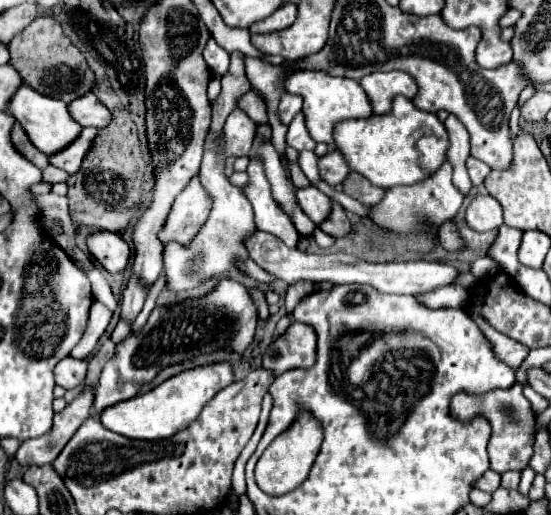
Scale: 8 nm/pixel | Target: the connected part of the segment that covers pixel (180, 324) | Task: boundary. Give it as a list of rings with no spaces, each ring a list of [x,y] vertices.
[[[222,279],[220,285],[202,299],[186,299],[186,301],[170,305],[170,307],[156,307],[150,315],[146,327],[138,335],[128,335],[126,341],[116,347],[116,355],[104,365],[100,381],[94,389],[94,405],[92,405],[94,413],[100,415],[106,407],[130,399],[130,395],[134,397],[144,383],[150,383],[156,377],[156,373],[158,373],[158,369],[162,369],[162,365],[180,363],[184,359],[212,353],[216,349],[232,349],[232,351],[242,353],[254,339],[256,319],[258,319],[256,305],[254,305],[252,297],[248,295],[248,289],[230,279]]]

